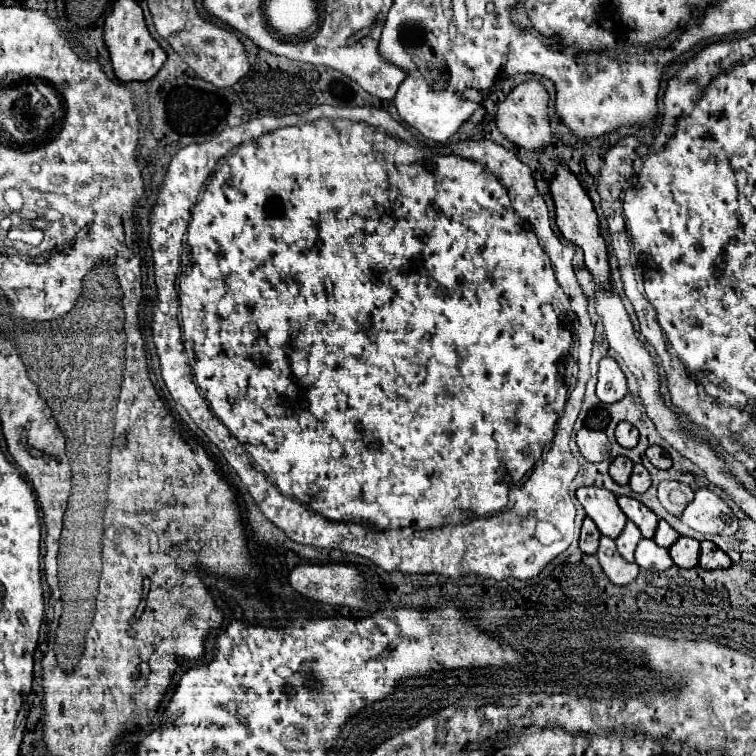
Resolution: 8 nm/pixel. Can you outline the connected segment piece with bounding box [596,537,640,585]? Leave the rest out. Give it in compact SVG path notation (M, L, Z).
M610 537L600 539L600 547L598 547L596 555L598 555L598 561L600 561L604 573L608 575L608 579L616 585L628 585L630 581L636 579L636 575L640 571L640 567L636 563L626 561L618 553L614 539L610 539Z

